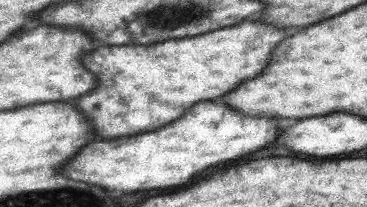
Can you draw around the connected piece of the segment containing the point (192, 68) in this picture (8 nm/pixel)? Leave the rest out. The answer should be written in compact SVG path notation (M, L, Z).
M253 19L241 21L232 28L206 32L204 36L136 46L136 50L134 46L120 46L120 50L114 46L96 48L84 56L84 64L96 72L100 84L96 92L80 98L80 112L92 116L98 136L118 138L152 132L164 124L174 123L197 103L219 100L240 82L256 78L270 60L270 50L286 38L284 30L278 28L274 32L274 26L250 20Z

